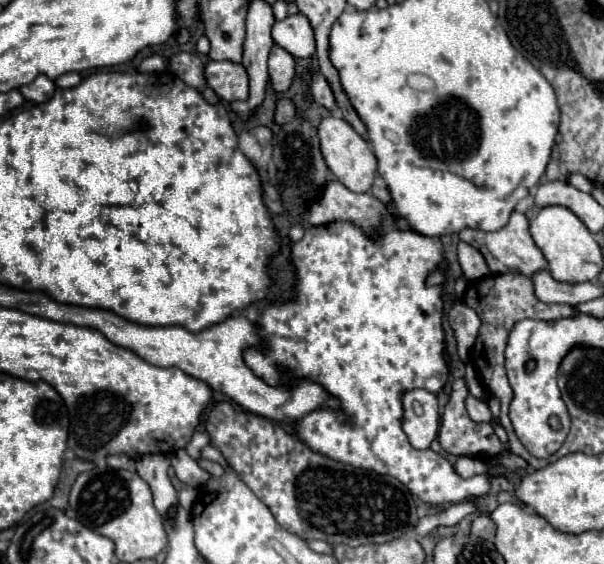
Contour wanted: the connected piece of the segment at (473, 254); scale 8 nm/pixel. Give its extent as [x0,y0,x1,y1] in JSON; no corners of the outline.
[457,241,491,281]

